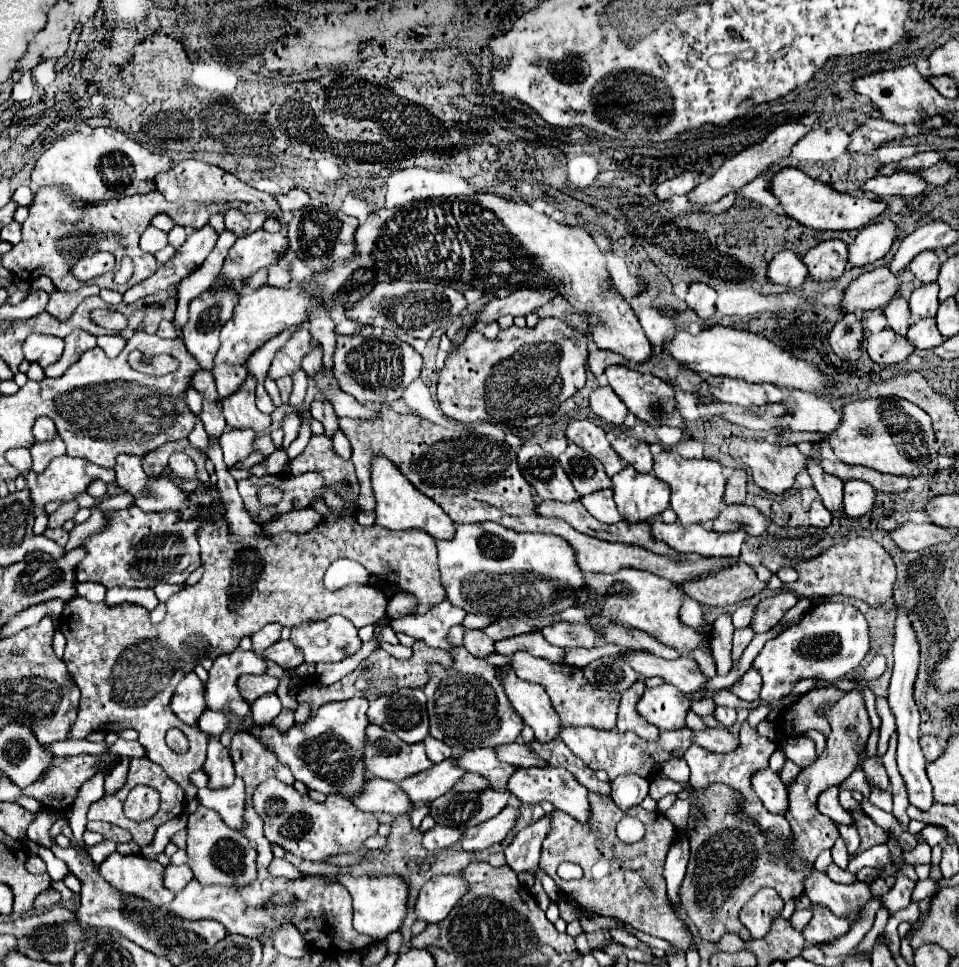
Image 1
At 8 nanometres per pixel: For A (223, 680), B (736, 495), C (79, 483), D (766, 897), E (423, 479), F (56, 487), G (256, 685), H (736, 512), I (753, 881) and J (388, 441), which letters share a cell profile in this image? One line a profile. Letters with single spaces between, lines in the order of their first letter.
A
B
C F
D
E J
G
H
I

